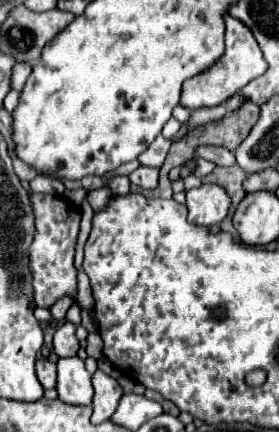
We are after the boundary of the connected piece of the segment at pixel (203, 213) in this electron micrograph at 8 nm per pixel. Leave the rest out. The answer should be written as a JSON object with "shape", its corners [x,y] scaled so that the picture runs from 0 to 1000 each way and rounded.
{"shape":[[[720,426],[713,435],[670,440],[670,486],[677,486],[677,514],[713,519],[713,523],[763,523],[792,514],[821,486],[821,454],[785,426]]]}

